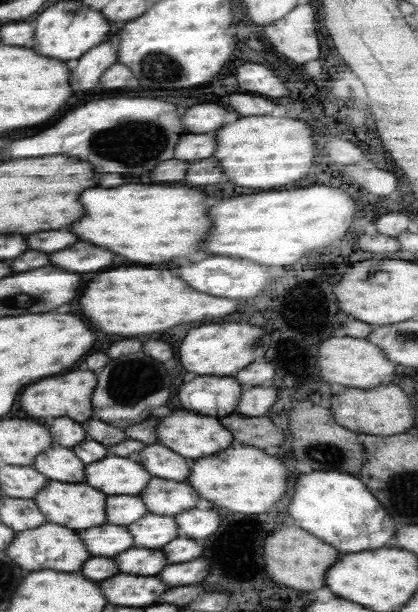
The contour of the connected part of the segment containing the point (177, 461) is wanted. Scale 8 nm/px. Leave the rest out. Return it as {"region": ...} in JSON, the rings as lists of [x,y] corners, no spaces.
{"region":[[[161,443],[145,445],[145,448],[132,458],[144,466],[145,470],[149,470],[153,477],[177,482],[186,482],[193,461],[183,458],[181,454],[173,452],[171,447]]]}

